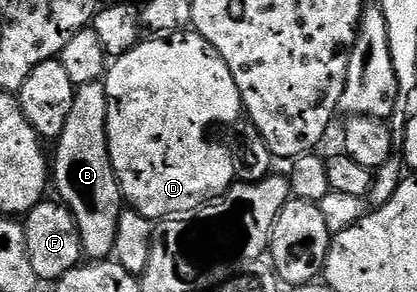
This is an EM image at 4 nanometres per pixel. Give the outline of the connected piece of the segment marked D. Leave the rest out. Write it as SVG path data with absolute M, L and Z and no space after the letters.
M186 31L181 35L170 35L165 39L150 39L154 41L139 40L138 45L132 51L124 55L113 58L112 64L107 68L104 78L106 86L106 98L108 99L108 119L106 120L106 138L108 139L108 151L112 159L112 167L118 176L118 182L122 188L122 196L125 204L131 209L135 209L140 215L144 215L155 223L176 217L184 213L190 213L194 209L199 209L207 201L214 201L221 197L231 185L235 184L236 174L234 171L234 154L222 145L213 145L206 138L206 132L213 125L230 125L239 116L243 116L242 96L236 87L236 79L232 79L232 71L228 63L196 31Z

